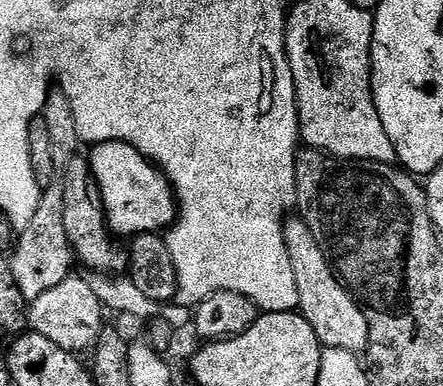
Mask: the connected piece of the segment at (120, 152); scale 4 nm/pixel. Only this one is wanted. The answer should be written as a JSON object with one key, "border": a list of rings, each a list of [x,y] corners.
{"border":[[[100,142],[92,150],[91,175],[103,197],[107,225],[116,235],[154,234],[166,231],[175,222],[176,194],[170,179],[156,163],[129,142]]]}

